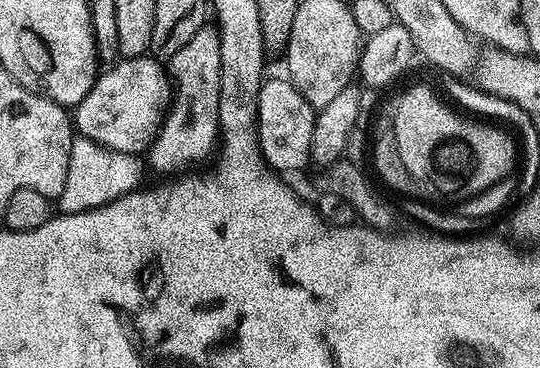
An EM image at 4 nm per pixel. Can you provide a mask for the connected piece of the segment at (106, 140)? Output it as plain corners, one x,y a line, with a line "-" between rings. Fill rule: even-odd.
125,57
105,68
90,87
86,99
74,107
75,132
107,149
143,154
160,130
173,92
169,74
157,58

